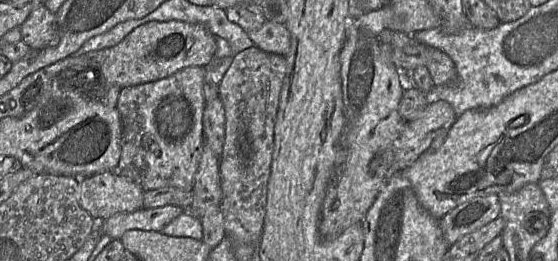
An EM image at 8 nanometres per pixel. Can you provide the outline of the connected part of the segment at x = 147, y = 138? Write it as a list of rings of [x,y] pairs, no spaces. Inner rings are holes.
[[[190,66],[171,76],[139,85],[120,88],[117,109],[122,123],[121,156],[117,172],[136,183],[144,192],[162,187],[177,187],[192,191],[204,147],[203,93],[205,69]]]

